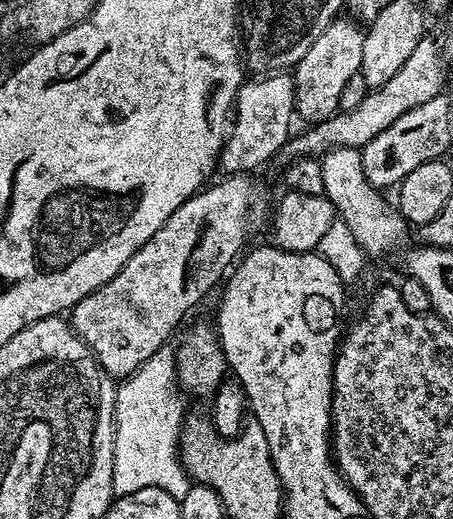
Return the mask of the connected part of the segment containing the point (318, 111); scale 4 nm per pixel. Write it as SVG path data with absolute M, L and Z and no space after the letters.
M343 19L331 20L329 26L321 30L321 38L305 50L305 58L293 69L295 112L299 120L307 120L303 122L318 122L334 116L339 111L341 89L362 69L364 29L354 19Z

